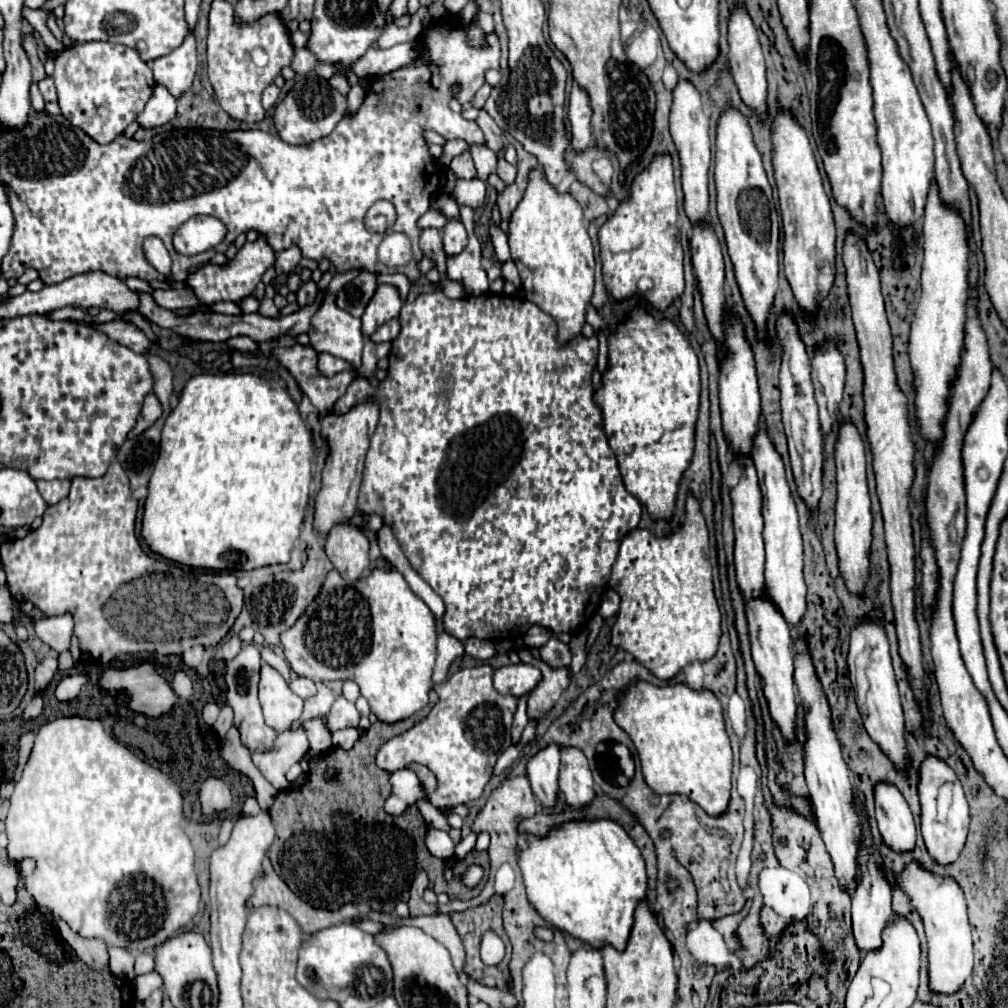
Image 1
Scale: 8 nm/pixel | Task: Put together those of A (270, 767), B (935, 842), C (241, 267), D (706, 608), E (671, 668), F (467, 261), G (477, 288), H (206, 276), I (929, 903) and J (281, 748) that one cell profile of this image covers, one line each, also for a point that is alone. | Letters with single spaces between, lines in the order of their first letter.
A J
B
C H
D E
F G
I

